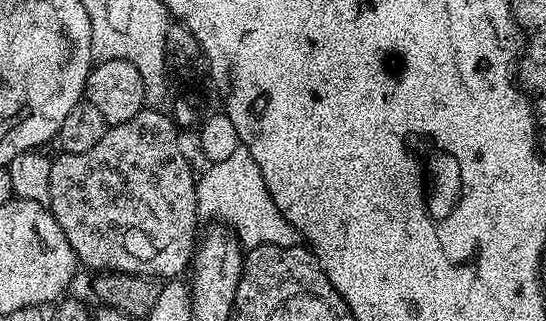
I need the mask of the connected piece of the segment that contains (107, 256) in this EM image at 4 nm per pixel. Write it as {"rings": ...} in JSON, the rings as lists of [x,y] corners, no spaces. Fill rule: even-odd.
{"rings":[[[145,110],[134,114],[134,118],[130,118],[130,122],[122,122],[109,127],[106,134],[102,134],[100,141],[91,148],[85,150],[82,154],[70,154],[69,152],[60,152],[55,159],[52,160],[50,166],[50,178],[48,185],[50,186],[50,194],[48,195],[47,207],[50,209],[52,216],[61,227],[62,233],[66,234],[69,244],[73,246],[76,252],[77,261],[81,265],[84,264],[88,268],[93,268],[93,273],[101,272],[129,272],[130,274],[138,274],[139,276],[150,276],[153,278],[176,278],[181,274],[187,273],[190,265],[194,260],[194,253],[198,247],[198,232],[196,236],[196,220],[198,221],[198,213],[196,211],[196,182],[197,173],[192,173],[192,168],[188,165],[188,156],[184,153],[184,148],[180,145],[181,133],[178,131],[178,125],[171,115],[168,116],[164,112],[151,112]]]}

